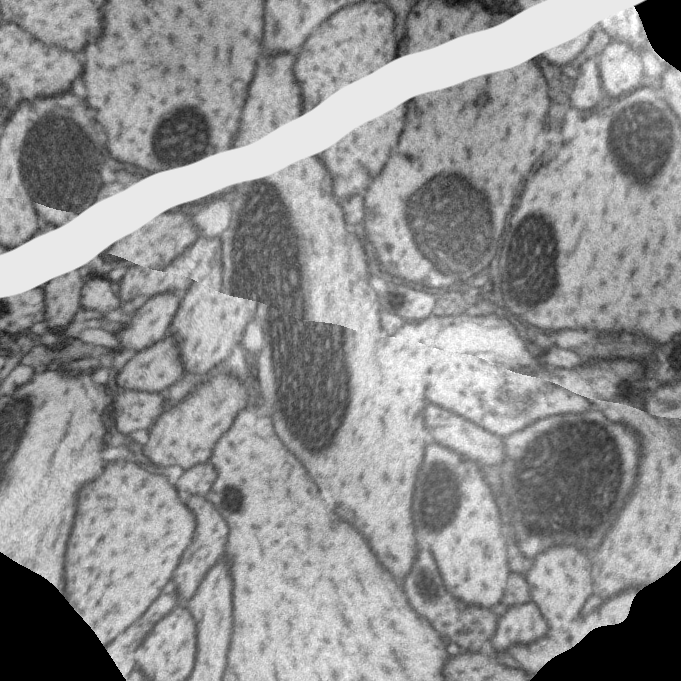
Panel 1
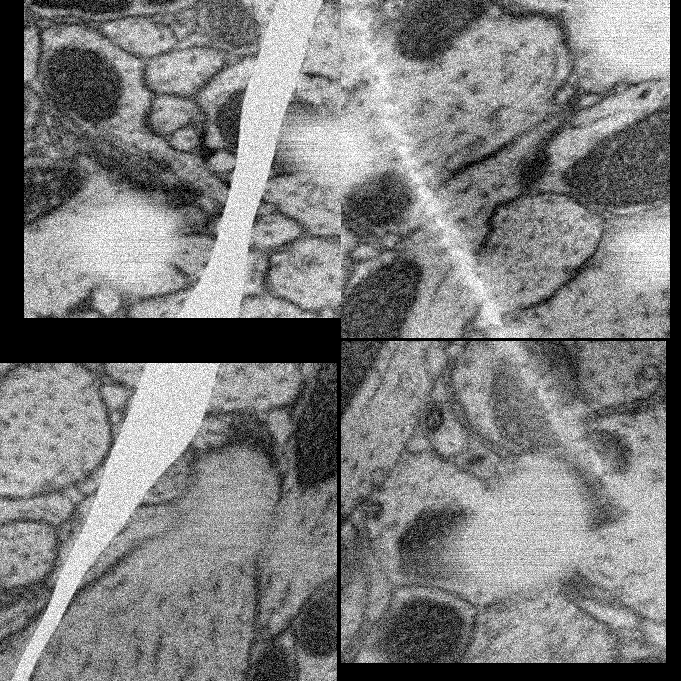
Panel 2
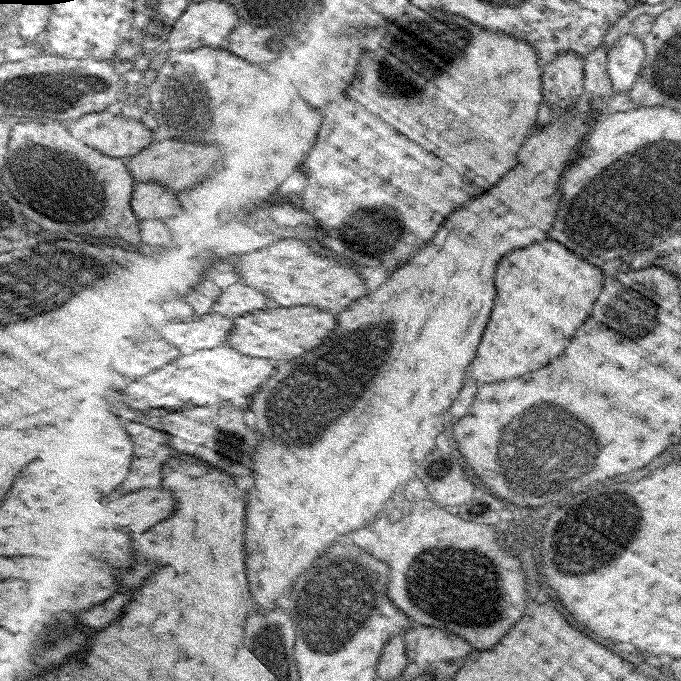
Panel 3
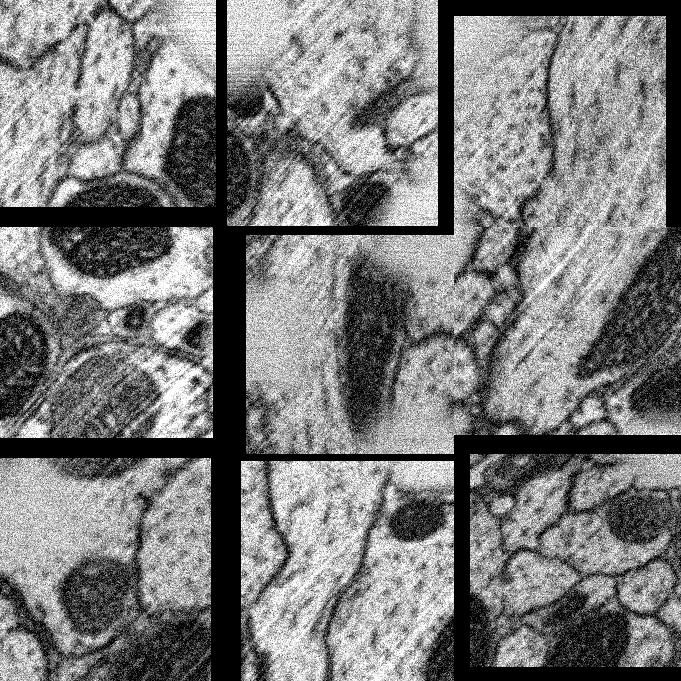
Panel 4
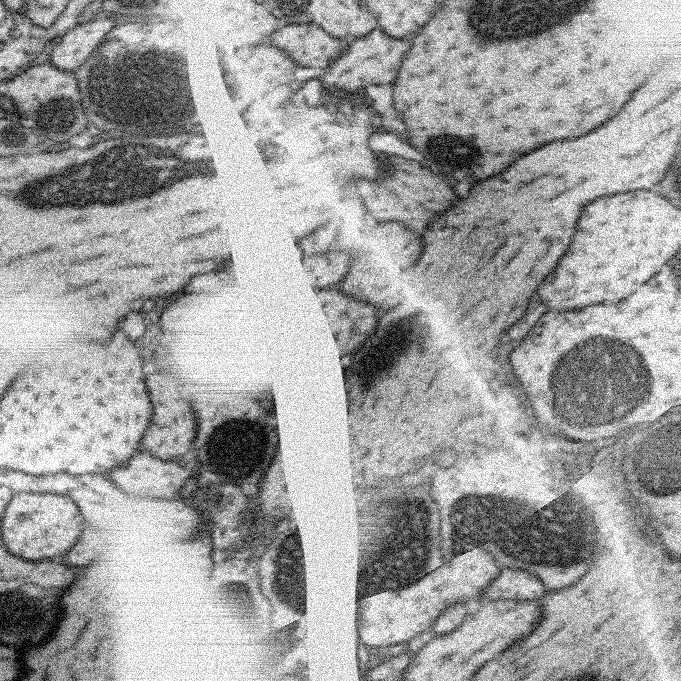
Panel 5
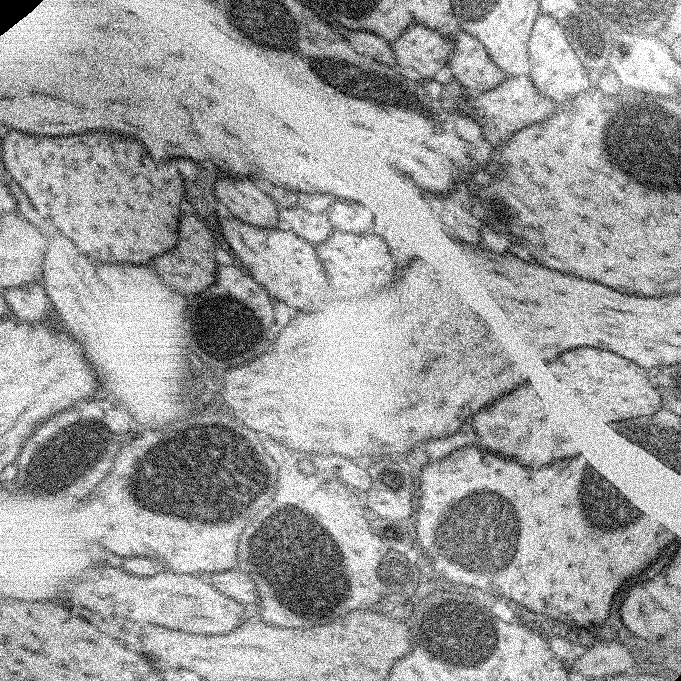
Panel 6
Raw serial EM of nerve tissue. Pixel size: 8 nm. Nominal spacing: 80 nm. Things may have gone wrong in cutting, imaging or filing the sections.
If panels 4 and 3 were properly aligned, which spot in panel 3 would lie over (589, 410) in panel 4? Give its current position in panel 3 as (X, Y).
(151, 228)

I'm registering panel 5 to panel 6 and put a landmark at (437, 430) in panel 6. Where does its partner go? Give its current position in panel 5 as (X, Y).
(513, 318)

